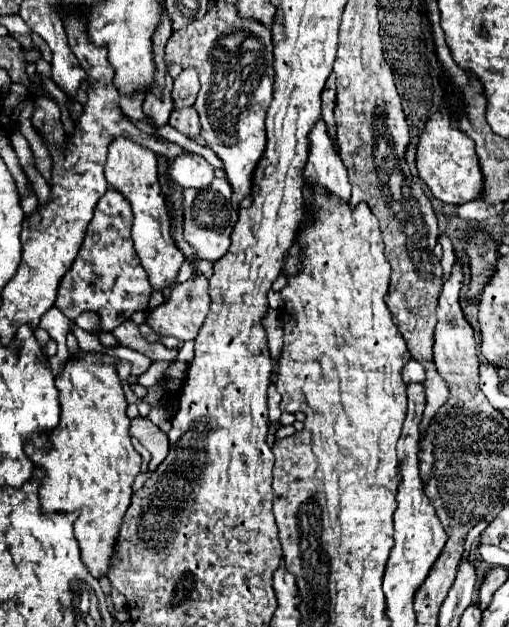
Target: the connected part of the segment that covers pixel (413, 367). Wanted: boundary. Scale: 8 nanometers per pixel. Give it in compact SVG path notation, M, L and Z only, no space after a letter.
M411 359L409 363L405 363L401 375L403 375L403 381L405 381L407 385L409 385L409 383L421 383L421 381L425 379L425 371L423 371L421 363L415 363L413 359Z

